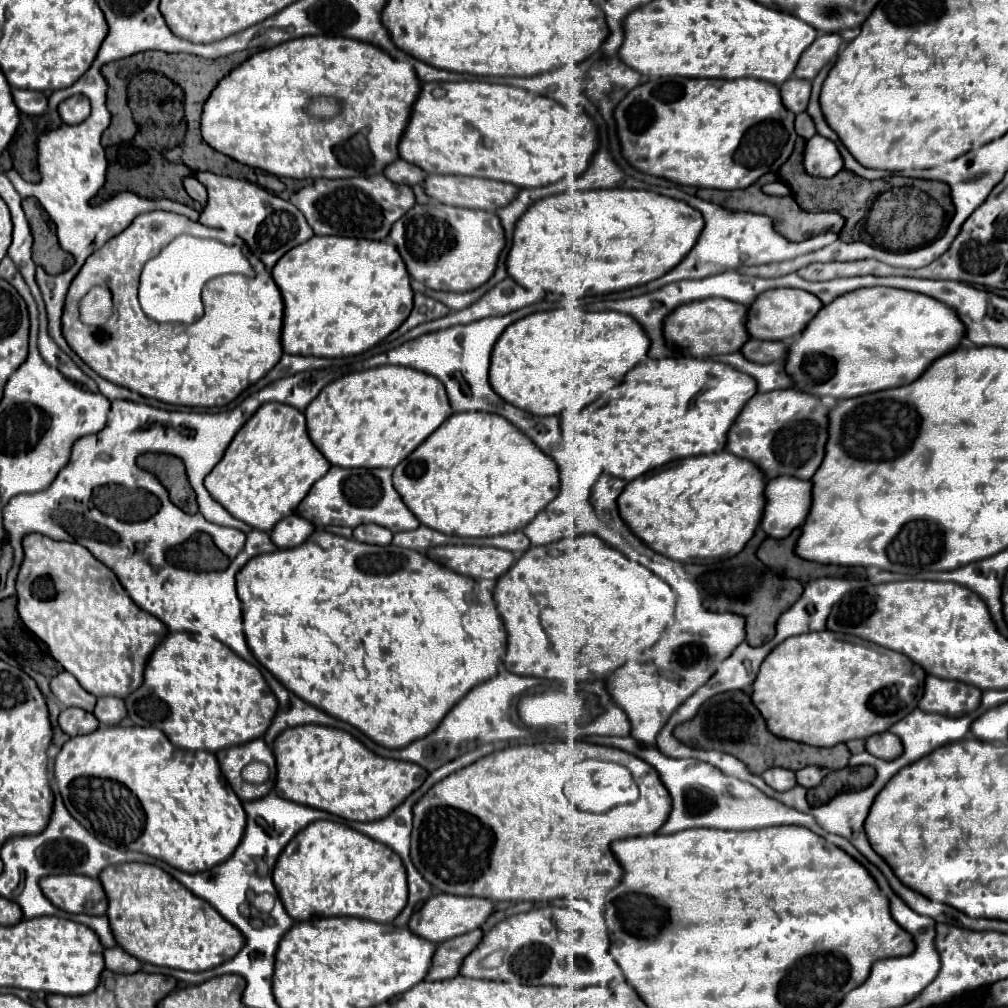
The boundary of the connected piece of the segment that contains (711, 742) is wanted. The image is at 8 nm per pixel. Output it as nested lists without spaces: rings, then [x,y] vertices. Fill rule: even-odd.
[[[731,690],[731,692],[713,696],[709,702],[705,702],[699,708],[695,718],[679,724],[673,732],[675,732],[673,736],[687,746],[697,746],[705,750],[721,750],[721,752],[729,752],[731,756],[737,756],[743,764],[747,764],[749,772],[753,774],[763,774],[767,768],[773,768],[773,766],[793,768],[793,770],[801,770],[805,766],[817,766],[823,770],[839,770],[839,768],[845,768],[851,758],[851,752],[847,750],[845,744],[837,744],[833,748],[813,748],[813,746],[805,746],[805,744],[797,744],[797,742],[781,740],[773,736],[767,730],[761,714],[753,706],[749,694],[741,690]]]

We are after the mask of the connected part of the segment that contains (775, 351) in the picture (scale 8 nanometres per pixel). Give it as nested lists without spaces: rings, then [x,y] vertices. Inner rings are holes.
[[[747,340],[741,348],[741,354],[749,360],[749,362],[757,362],[757,364],[771,364],[777,360],[785,358],[785,344],[783,342],[763,342],[763,340]]]

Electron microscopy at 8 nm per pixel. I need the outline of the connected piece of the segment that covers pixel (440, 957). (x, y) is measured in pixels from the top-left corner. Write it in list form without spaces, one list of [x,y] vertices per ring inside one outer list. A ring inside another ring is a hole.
[[[483,930],[467,932],[465,936],[457,936],[437,944],[437,952],[433,956],[433,968],[429,968],[429,976],[425,980],[447,980],[459,974],[459,966],[463,958],[479,944]]]

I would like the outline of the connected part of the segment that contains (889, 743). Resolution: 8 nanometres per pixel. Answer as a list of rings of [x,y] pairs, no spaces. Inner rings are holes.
[[[883,732],[883,734],[877,734],[877,736],[867,738],[865,750],[869,754],[877,756],[877,758],[891,760],[891,758],[897,758],[903,752],[903,744],[901,744],[901,740],[895,734]]]

